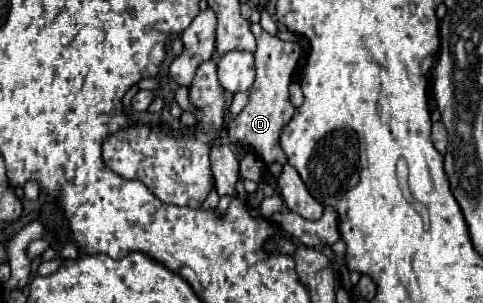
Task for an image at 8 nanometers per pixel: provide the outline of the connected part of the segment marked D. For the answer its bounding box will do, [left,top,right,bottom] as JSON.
[226,23,300,165]

